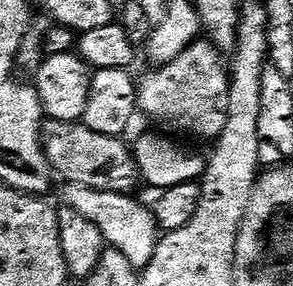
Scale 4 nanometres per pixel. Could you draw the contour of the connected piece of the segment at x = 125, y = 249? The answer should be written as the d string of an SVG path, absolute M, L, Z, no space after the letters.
M77 183L68 184L64 188L64 202L83 217L95 221L103 233L106 244L112 250L123 253L127 261L138 269L143 269L151 261L159 242L159 228L152 210L133 200L134 196L119 191L96 191L90 187L80 187Z

